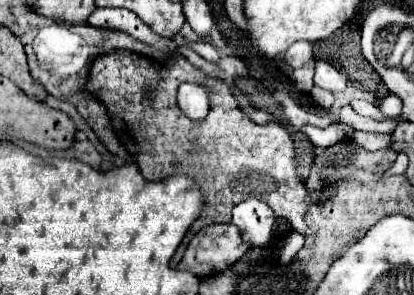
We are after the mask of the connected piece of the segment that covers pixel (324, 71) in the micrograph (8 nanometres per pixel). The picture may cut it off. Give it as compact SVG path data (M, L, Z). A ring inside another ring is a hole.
M316 60L314 84L330 92L344 92L350 88L350 80L344 76L344 72L328 60Z

